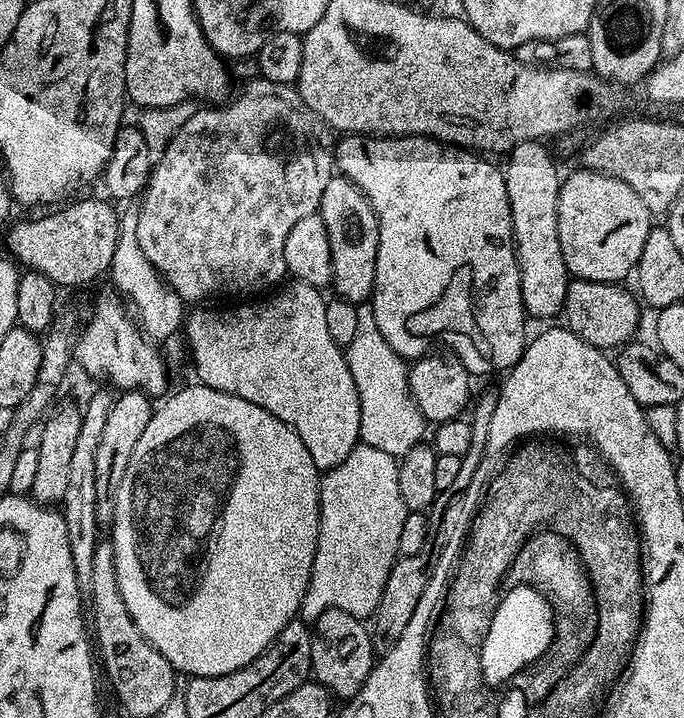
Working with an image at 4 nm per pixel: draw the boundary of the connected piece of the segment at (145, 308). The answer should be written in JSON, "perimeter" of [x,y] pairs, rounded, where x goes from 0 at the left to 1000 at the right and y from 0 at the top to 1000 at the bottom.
{"perimeter":[[[177,294],[174,304],[173,343],[167,343],[167,359],[161,375],[164,396],[171,401],[165,403],[180,414],[186,428],[196,436],[205,461],[224,476],[238,476],[268,458],[272,421],[235,387],[234,379],[225,376],[219,359],[208,354],[208,343],[202,338],[202,294]]]}

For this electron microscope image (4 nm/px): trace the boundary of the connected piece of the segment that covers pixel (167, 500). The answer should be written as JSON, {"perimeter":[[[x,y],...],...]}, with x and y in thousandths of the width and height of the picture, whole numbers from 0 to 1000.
{"perimeter":[[[291,532],[282,536],[282,540],[269,540],[265,546],[253,545],[238,558],[241,563],[224,572],[219,593],[213,593],[202,621],[196,621],[190,649],[184,649],[184,666],[178,666],[178,677],[173,677],[161,751],[173,794],[173,822],[178,822],[178,838],[184,838],[190,861],[196,861],[196,872],[208,877],[211,887],[251,923],[259,937],[276,943],[323,942],[371,922],[377,911],[387,908],[404,893],[404,884],[424,865],[434,862],[439,840],[453,811],[468,737],[469,659],[459,649],[459,638],[453,638],[453,627],[442,621],[442,610],[436,610],[433,600],[418,588],[383,571],[383,565],[360,560],[360,554],[303,540]]]}

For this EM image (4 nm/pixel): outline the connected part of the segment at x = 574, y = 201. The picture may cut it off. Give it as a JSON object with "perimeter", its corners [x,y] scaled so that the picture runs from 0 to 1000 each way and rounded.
{"perimeter":[[[855,233],[846,238],[823,247],[816,270],[816,337],[822,343],[822,359],[830,372],[832,386],[887,396],[911,391],[911,384],[925,383],[930,368],[939,359],[944,331],[956,315],[955,297],[949,295],[944,281],[939,281],[939,276],[915,259],[915,253]]]}

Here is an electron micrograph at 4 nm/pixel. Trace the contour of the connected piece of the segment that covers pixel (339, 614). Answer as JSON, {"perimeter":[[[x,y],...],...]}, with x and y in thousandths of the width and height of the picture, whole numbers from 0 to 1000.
{"perimeter":[[[477,850],[455,870],[455,940],[461,951],[478,958],[493,976],[507,978],[529,961],[547,923],[544,882],[539,870],[525,858],[506,855],[506,850]]]}

